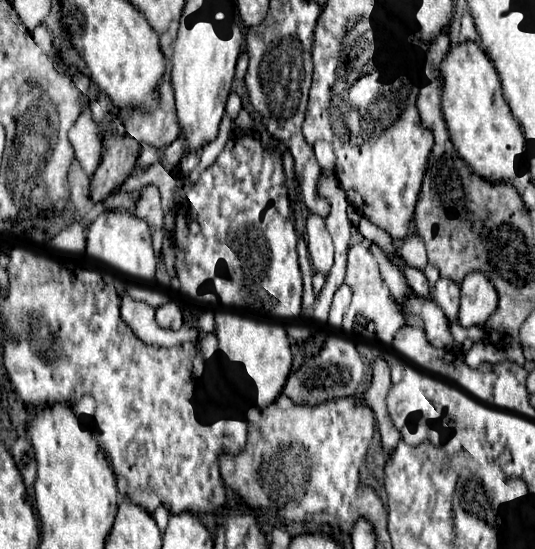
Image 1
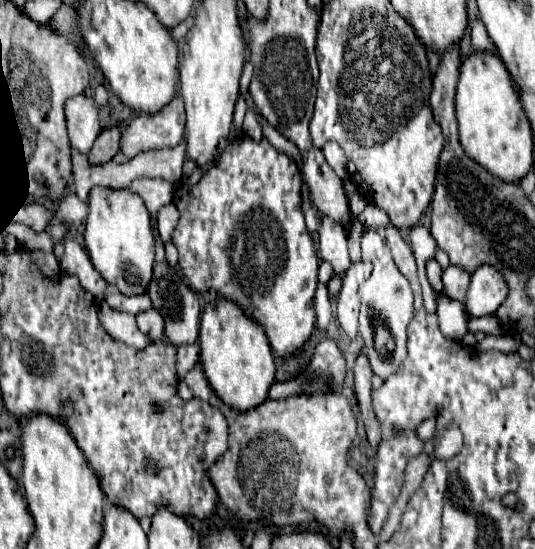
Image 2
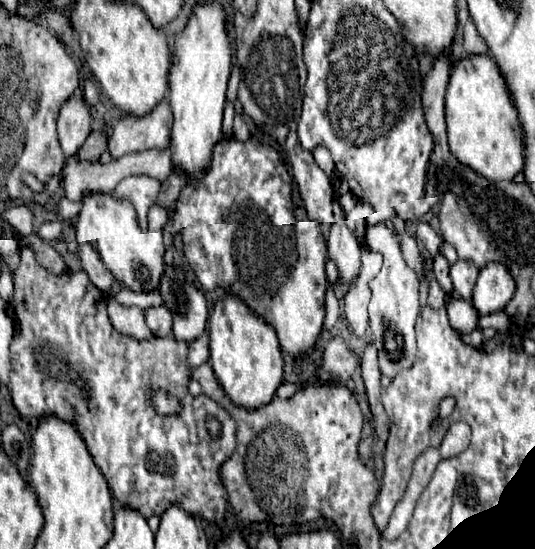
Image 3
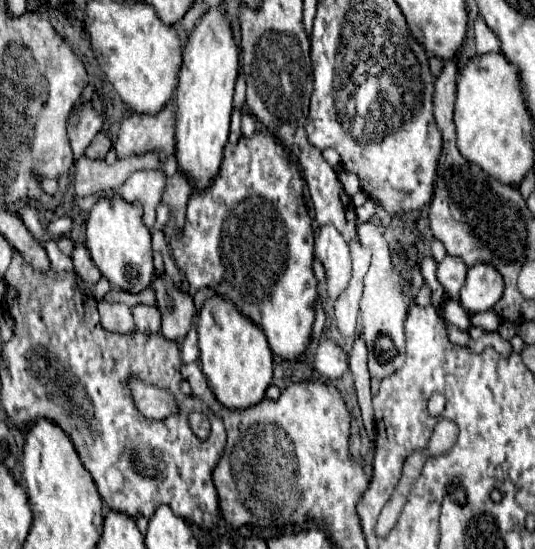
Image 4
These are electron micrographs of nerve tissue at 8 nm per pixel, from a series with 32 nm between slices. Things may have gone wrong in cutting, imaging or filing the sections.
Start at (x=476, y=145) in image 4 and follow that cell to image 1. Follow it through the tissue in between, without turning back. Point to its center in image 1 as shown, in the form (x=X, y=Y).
(x=485, y=134)

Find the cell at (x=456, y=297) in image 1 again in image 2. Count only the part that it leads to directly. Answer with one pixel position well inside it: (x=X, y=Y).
(x=456, y=280)

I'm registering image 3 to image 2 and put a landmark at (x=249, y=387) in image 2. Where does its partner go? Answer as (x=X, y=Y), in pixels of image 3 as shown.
(x=259, y=386)

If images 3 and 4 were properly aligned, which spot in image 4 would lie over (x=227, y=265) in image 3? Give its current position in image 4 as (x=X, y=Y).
(x=217, y=266)

